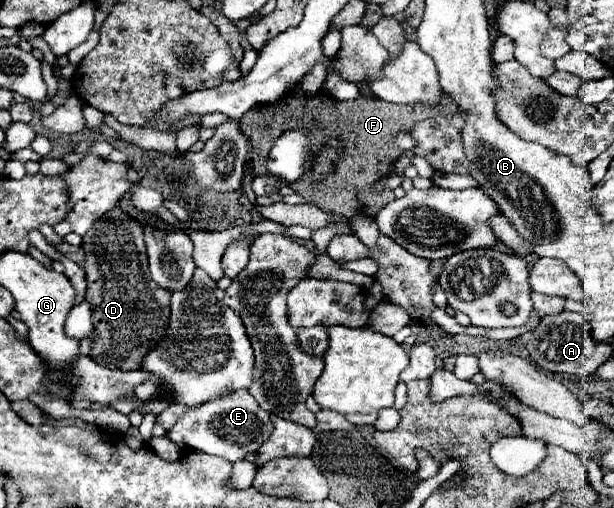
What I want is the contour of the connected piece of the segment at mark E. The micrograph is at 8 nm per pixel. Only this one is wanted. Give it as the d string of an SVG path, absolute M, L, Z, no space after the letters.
M239 390L223 394L219 400L211 400L207 404L187 410L185 414L179 416L179 420L167 432L167 436L183 450L185 448L201 450L207 454L221 456L229 462L237 462L247 458L247 454L257 452L259 446L271 436L271 432L273 432L271 414L267 414L259 406L259 402L249 394L249 390Z

